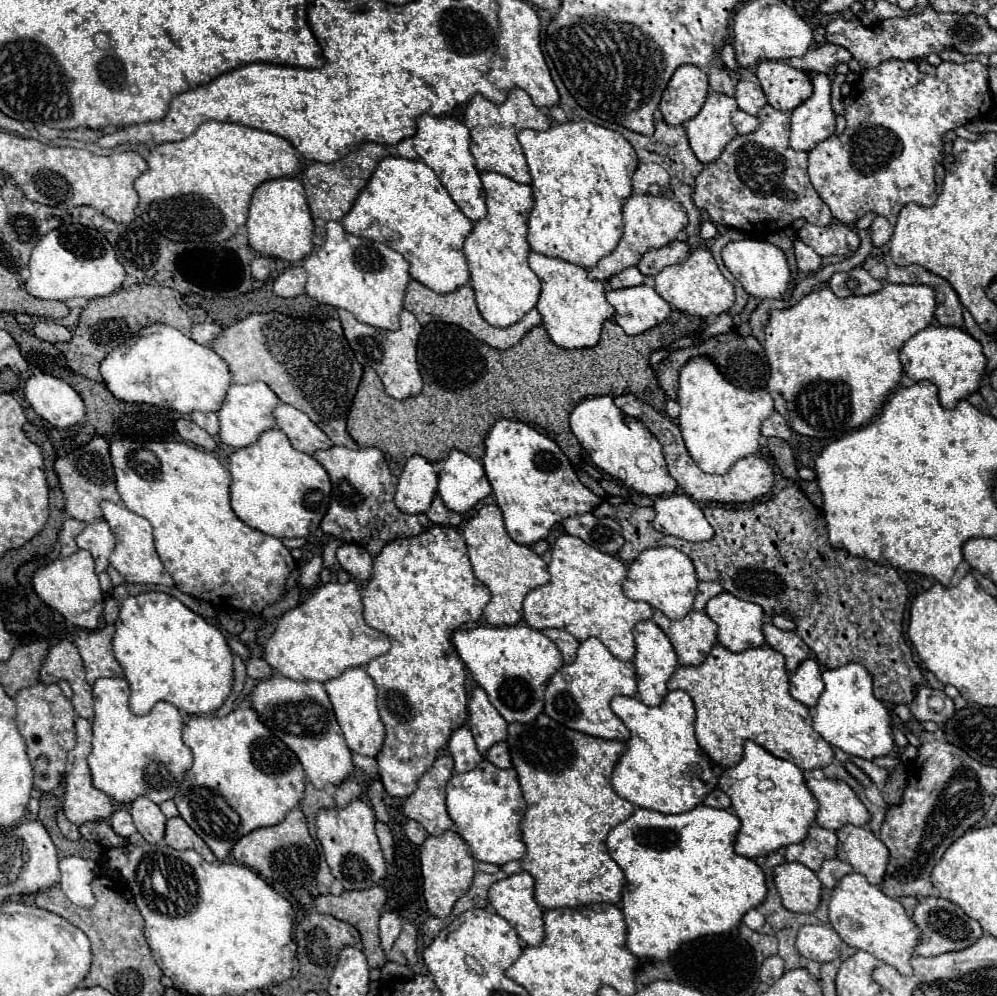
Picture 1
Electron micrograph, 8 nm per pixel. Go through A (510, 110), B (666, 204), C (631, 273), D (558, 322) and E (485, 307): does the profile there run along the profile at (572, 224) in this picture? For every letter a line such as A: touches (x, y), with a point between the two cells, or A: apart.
A: touches (523, 151)
B: touches (619, 239)
C: apart
D: touches (559, 258)
E: touches (527, 217)

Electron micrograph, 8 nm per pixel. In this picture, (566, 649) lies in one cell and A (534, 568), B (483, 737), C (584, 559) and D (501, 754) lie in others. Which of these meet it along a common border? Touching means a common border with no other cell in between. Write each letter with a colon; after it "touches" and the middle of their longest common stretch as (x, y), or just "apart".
A: apart
B: apart
C: touches (564, 629)
D: apart

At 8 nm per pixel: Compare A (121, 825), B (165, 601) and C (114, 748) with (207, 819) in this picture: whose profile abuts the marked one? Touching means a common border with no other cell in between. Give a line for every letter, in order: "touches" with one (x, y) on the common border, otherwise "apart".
A: apart
B: touches (200, 715)
C: touches (192, 758)

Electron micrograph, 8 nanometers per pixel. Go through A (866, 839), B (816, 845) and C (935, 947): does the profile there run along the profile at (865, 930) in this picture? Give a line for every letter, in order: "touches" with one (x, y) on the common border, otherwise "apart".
A: touches (865, 878)
B: apart
C: touches (918, 936)

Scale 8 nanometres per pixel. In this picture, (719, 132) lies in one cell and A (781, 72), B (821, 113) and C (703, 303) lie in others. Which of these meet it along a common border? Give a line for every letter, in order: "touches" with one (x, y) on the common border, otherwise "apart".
A: apart
B: apart
C: apart

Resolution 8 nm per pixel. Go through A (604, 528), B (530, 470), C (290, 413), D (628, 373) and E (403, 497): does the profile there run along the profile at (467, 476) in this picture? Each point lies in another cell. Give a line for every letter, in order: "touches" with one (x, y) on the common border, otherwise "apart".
A: apart
B: touches (486, 477)
C: apart
D: touches (461, 452)
E: touches (437, 481)

